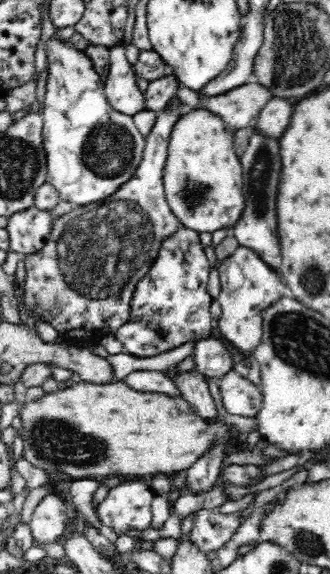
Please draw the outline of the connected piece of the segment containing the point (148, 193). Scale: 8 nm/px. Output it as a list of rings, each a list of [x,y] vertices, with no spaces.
[[[173,94],[167,105],[156,112],[155,125],[146,136],[146,152],[143,161],[131,181],[113,196],[94,204],[74,207],[69,213],[55,218],[47,243],[35,255],[23,256],[25,261],[25,283],[21,295],[21,313],[30,321],[33,317],[43,315],[41,301],[47,297],[57,298],[63,302],[63,313],[51,320],[55,331],[68,342],[97,340],[107,334],[115,334],[123,325],[133,320],[132,302],[138,284],[150,273],[151,267],[159,256],[163,243],[171,239],[185,224],[171,209],[164,192],[164,168],[169,155],[171,137],[176,125],[185,114],[185,103]]]

